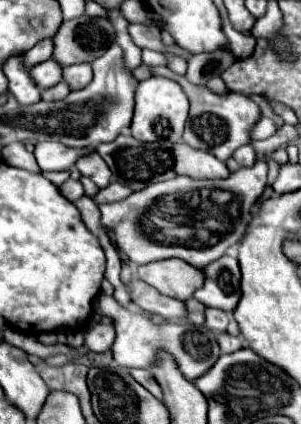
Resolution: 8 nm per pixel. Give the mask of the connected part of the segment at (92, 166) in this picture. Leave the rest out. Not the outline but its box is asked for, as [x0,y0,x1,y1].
[75,152,111,188]

